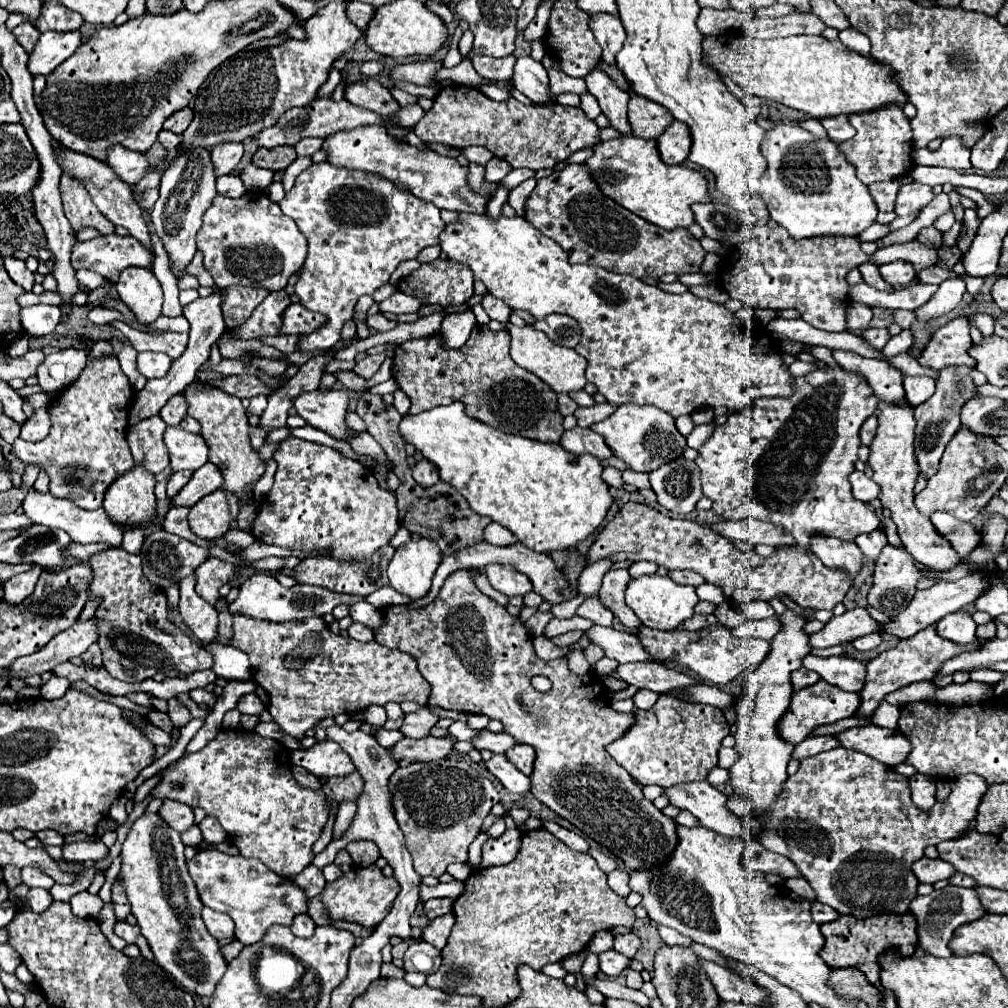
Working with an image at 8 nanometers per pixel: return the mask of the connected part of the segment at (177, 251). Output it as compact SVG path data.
M191 148L187 154L177 156L161 176L159 200L155 202L155 206L151 210L151 220L155 224L159 238L163 240L167 254L173 258L171 272L177 278L183 276L183 268L189 264L189 260L197 252L195 234L201 228L201 216L203 216L205 208L211 206L211 200L217 194L215 180L217 178L213 174L209 150L203 150L203 148Z

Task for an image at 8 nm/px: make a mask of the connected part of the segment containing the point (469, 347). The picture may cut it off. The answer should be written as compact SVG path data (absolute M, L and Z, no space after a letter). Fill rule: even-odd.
M477 324L473 328L469 340L461 348L447 348L443 344L443 338L439 334L433 334L427 338L409 340L405 344L399 344L395 348L391 372L393 372L393 378L397 380L399 388L411 398L411 408L409 408L411 414L435 408L439 404L449 404L449 402L461 400L467 404L467 412L473 418L477 418L489 426L495 426L507 434L519 434L519 436L539 440L539 442L559 442L565 428L563 428L563 416L557 408L557 394L545 382L541 382L537 376L519 368L513 362L513 358L509 354L509 344L511 344L511 338L505 330L493 332L489 326L481 326L481 324Z

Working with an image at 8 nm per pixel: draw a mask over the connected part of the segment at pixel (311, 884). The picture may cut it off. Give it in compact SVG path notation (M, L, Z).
M309 864L293 880L295 880L297 886L301 886L301 890L307 894L307 898L315 898L325 888L325 884L327 884L325 878L323 878L323 872L319 868L315 868L313 864Z

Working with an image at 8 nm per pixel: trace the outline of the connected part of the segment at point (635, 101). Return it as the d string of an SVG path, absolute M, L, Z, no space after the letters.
M633 96L629 100L629 124L637 138L657 140L673 120L675 118L669 114L669 110L657 102L641 96Z

